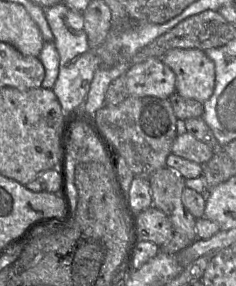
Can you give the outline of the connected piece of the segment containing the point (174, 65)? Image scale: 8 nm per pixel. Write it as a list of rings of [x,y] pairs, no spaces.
[[[175,48],[161,60],[174,72],[179,95],[201,104],[211,97],[215,87],[214,63],[203,50]]]

